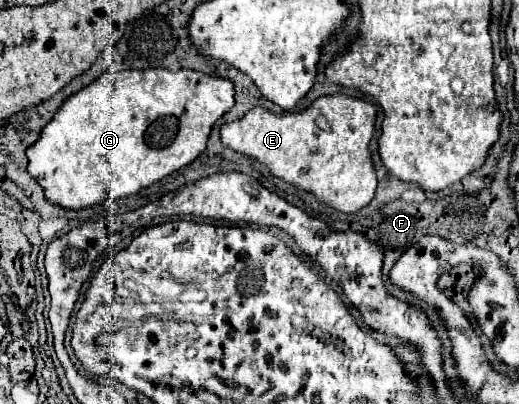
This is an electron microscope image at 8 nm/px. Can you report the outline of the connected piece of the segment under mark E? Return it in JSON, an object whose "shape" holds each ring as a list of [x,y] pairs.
{"shape":[[[346,94],[320,96],[302,112],[274,114],[264,108],[224,124],[220,140],[230,150],[264,164],[276,178],[312,194],[318,202],[342,214],[356,214],[370,204],[376,192],[376,172],[368,144],[374,136],[376,106]]]}

